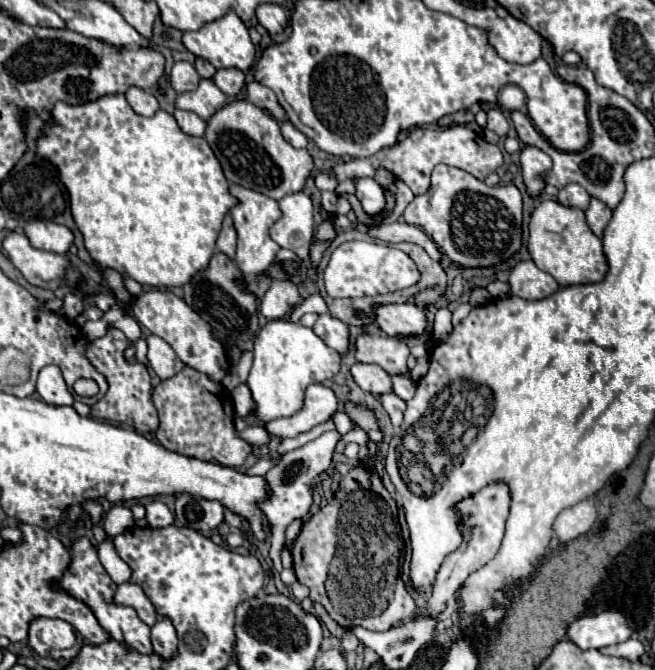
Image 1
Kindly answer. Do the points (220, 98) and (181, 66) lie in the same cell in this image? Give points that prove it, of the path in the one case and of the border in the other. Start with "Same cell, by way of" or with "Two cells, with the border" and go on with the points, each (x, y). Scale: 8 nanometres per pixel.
Two cells, with the border (178, 94), (185, 93), (186, 91), (193, 91), (194, 89), (196, 89), (196, 87), (198, 87), (199, 85), (201, 78)

